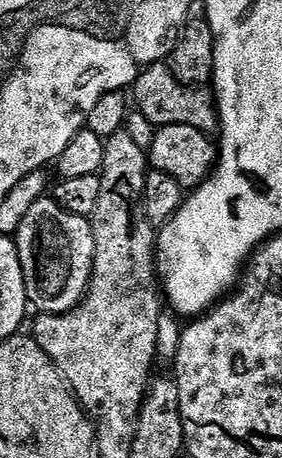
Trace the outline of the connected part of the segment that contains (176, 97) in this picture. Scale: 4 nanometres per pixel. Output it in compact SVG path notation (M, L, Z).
M165 61L153 62L145 70L141 70L134 81L132 93L132 102L136 110L146 116L155 128L168 124L188 124L188 128L196 128L211 136L219 133L218 104L213 89L180 84L180 80L172 76Z

